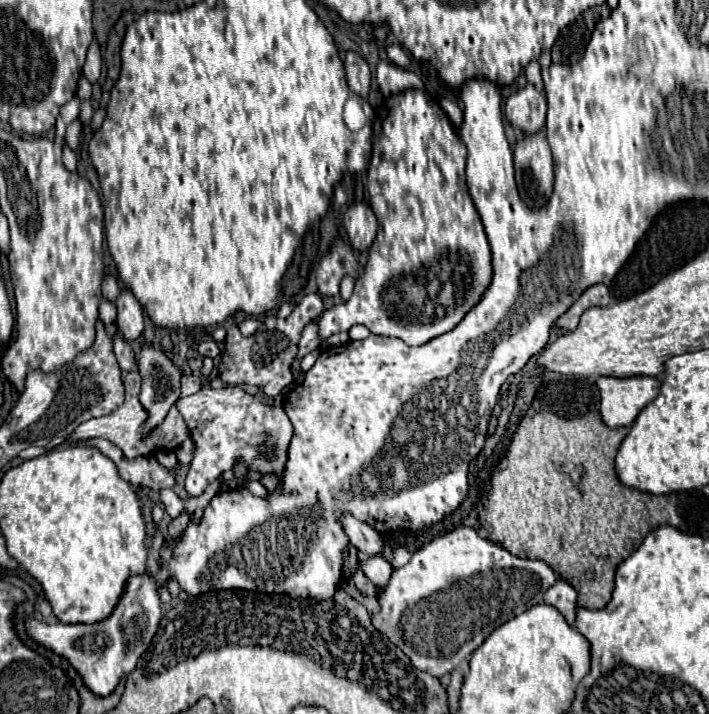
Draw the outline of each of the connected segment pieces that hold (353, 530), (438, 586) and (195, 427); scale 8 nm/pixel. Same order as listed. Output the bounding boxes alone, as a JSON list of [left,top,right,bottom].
[[341,514,383,556],[373,526,557,678],[177,384,293,496]]

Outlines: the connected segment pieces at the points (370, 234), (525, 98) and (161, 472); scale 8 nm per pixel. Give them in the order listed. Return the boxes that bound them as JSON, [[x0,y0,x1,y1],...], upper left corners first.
[[343,202,377,252],[505,84,547,134],[77,438,175,490]]

